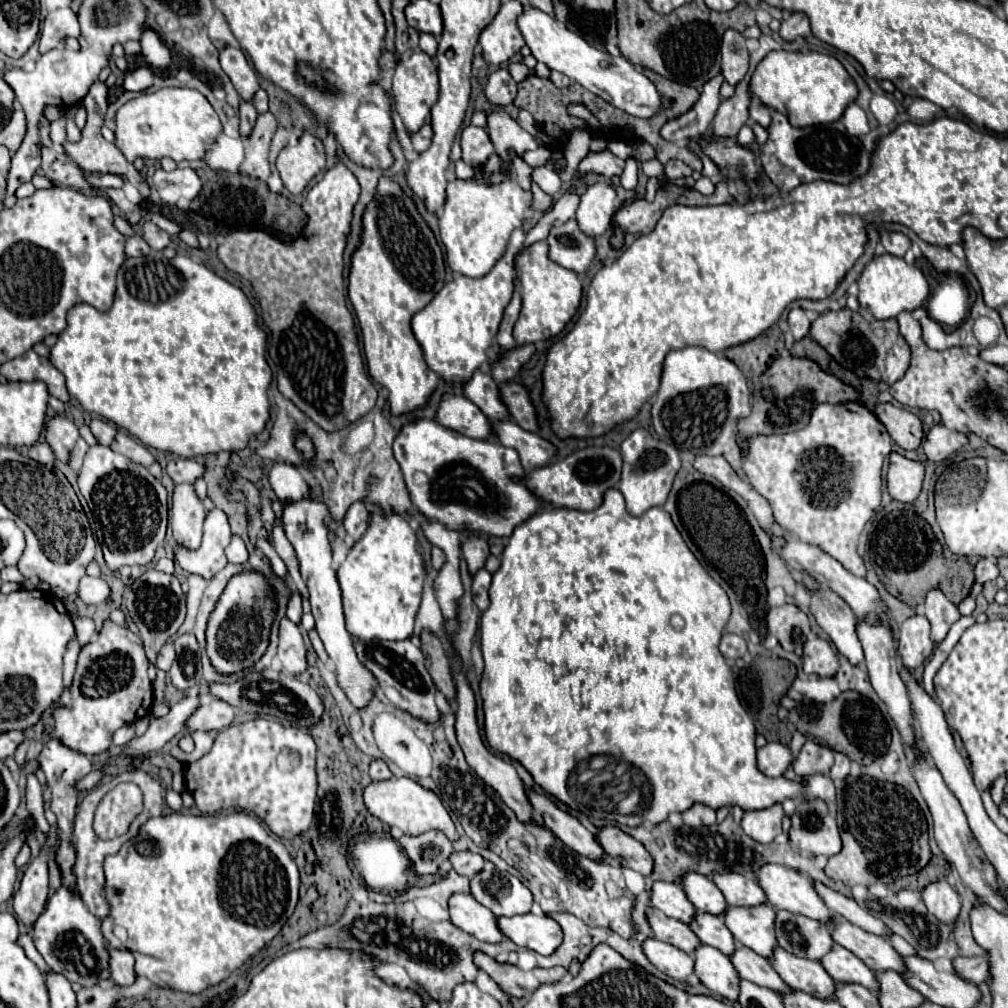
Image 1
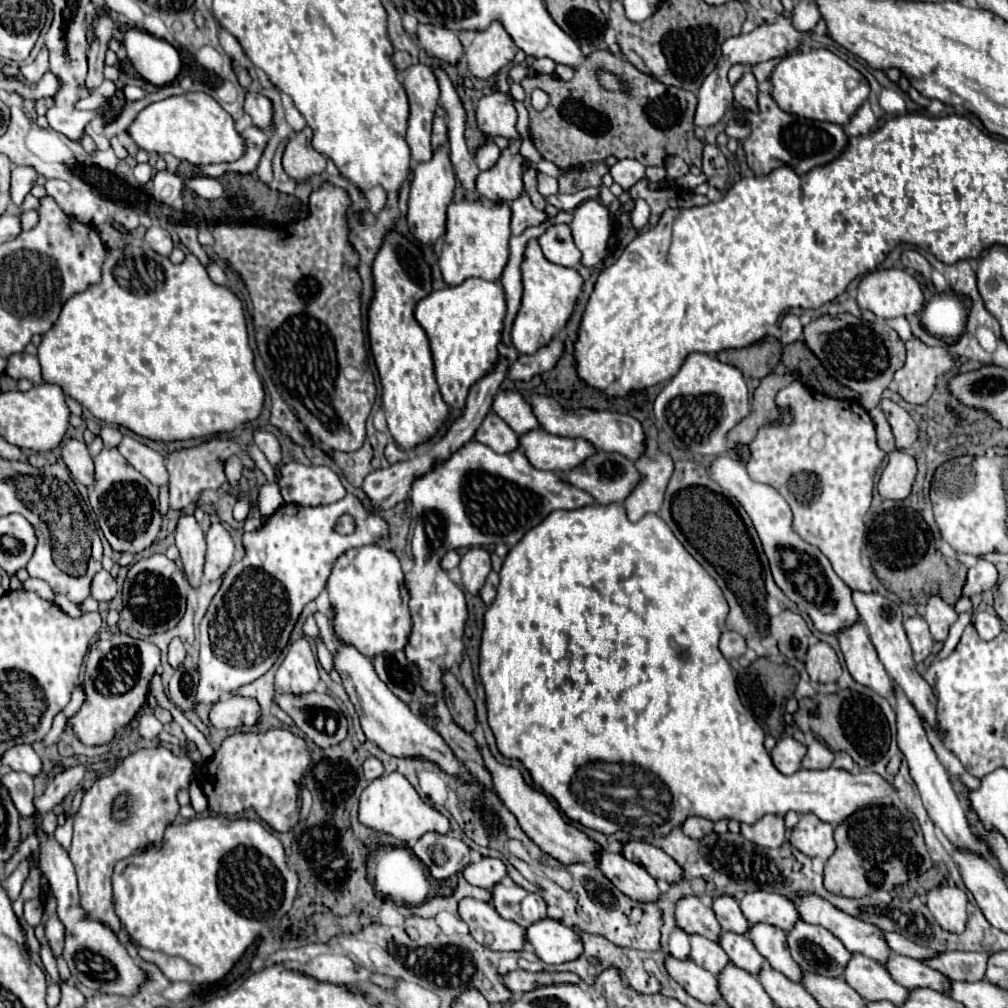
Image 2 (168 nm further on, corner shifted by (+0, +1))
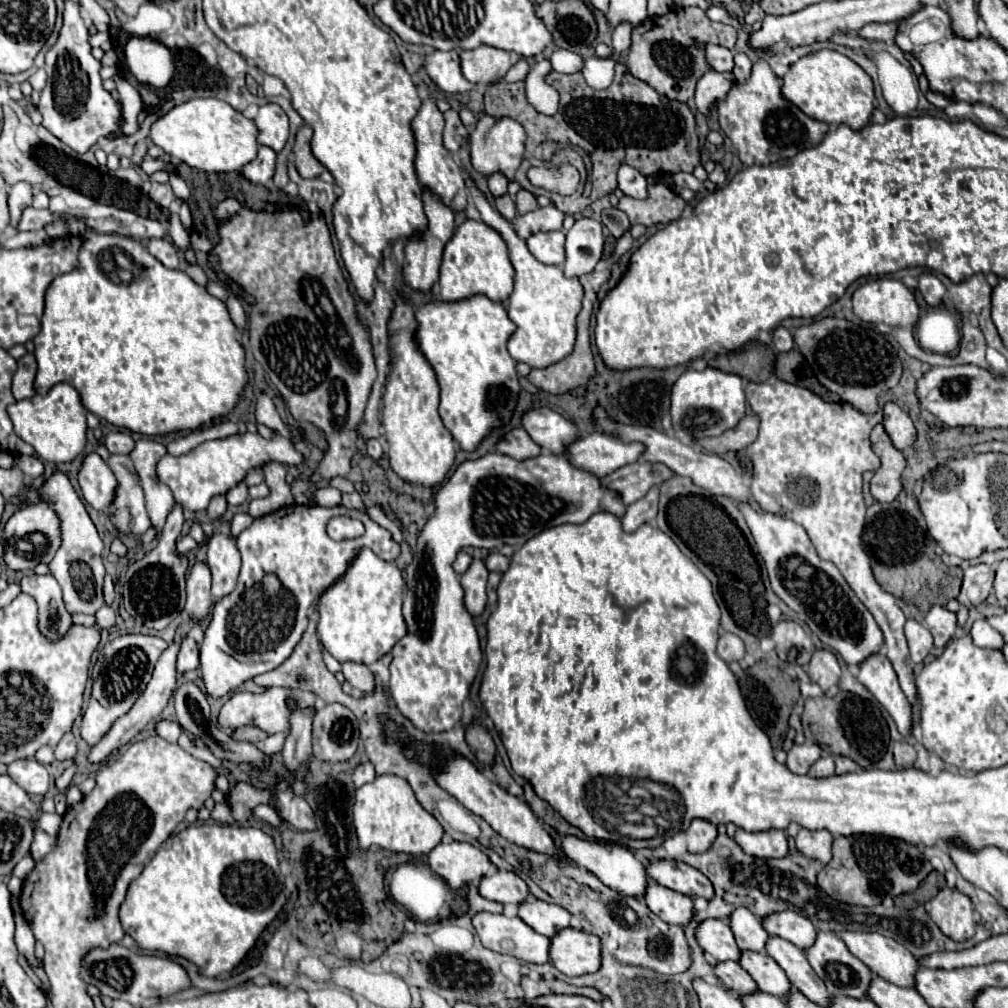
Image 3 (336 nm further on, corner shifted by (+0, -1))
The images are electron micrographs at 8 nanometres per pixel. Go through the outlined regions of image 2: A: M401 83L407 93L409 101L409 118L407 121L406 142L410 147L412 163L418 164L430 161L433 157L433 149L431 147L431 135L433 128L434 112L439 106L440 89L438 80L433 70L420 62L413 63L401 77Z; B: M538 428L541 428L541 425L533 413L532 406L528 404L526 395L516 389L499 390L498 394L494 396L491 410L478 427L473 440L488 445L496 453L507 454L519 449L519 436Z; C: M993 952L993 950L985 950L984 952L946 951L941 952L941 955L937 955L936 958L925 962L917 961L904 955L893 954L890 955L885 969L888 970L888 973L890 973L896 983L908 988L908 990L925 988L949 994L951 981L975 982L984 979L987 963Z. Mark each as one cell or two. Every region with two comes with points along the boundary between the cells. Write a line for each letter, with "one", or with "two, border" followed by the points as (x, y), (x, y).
A: one
B: two, border (491, 410), (505, 422), (518, 436)
C: two, border (925, 961), (938, 970), (951, 980)

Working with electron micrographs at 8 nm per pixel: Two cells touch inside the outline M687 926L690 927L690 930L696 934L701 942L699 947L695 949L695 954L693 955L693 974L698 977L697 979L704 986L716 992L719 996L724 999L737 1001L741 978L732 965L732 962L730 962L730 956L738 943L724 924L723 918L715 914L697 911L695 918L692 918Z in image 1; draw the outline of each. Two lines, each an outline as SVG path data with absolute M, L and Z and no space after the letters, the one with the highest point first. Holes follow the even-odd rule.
M697 911L695 918L692 918L687 926L696 934L701 943L717 948L726 956L730 957L738 945L721 916Z
M701 943L695 949L693 959L693 974L704 986L724 999L737 1001L741 978L729 956L717 948Z

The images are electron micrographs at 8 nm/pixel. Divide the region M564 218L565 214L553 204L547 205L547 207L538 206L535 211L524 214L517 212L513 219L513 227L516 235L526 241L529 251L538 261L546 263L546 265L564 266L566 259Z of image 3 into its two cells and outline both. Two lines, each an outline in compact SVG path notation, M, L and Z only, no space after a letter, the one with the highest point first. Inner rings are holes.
M553 204L538 206L535 211L524 214L517 212L513 227L516 235L526 240L536 233L563 230L564 218L565 214Z
M564 230L536 233L525 241L529 251L541 263L564 266L566 259Z

